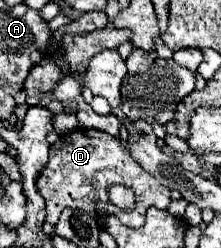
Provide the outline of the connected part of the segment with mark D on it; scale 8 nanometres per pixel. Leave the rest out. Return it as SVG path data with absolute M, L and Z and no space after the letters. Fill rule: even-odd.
M85 127L61 135L57 143L51 145L49 163L37 179L37 189L47 203L45 221L51 225L59 221L59 215L65 207L81 209L89 213L93 219L95 215L101 219L105 213L113 213L125 227L141 227L145 211L149 207L157 209L169 207L169 189L163 187L151 173L145 173L143 167L139 167L139 163L129 153L129 141L121 143L119 137L111 137L103 131L85 129ZM115 183L133 189L135 193L133 209L119 209L113 203L109 203L107 191Z

